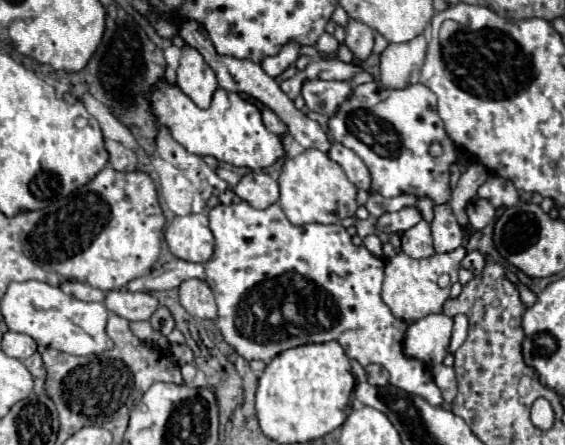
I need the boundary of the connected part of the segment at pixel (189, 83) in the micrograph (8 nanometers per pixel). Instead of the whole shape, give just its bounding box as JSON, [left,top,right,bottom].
[178,44,218,108]

